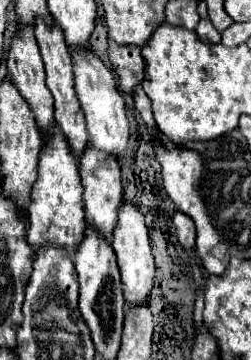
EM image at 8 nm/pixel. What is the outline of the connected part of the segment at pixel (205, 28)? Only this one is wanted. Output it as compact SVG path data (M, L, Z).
M201 19L197 29L199 29L199 37L203 41L207 41L207 43L221 43L221 33L213 27L213 23L209 19Z

